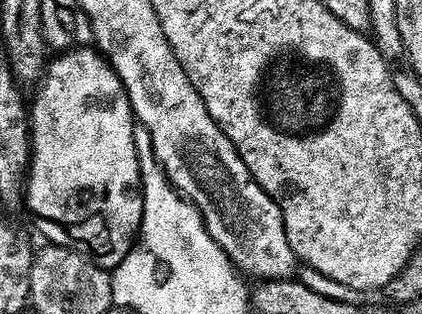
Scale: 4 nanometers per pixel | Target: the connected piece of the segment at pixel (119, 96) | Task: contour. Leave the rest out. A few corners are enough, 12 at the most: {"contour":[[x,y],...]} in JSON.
{"contour":[[98,49],[48,61],[25,206],[107,271],[143,188],[127,89]]}

